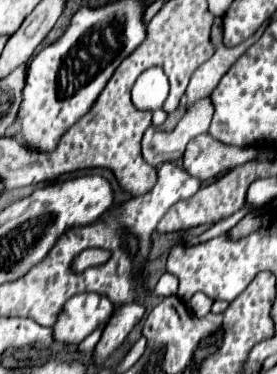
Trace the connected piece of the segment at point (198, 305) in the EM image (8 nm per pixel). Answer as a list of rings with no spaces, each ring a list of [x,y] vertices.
[[[194,293],[192,299],[186,305],[188,305],[188,309],[190,309],[190,313],[194,317],[204,317],[212,307],[212,299],[208,295],[204,295],[204,293]]]

